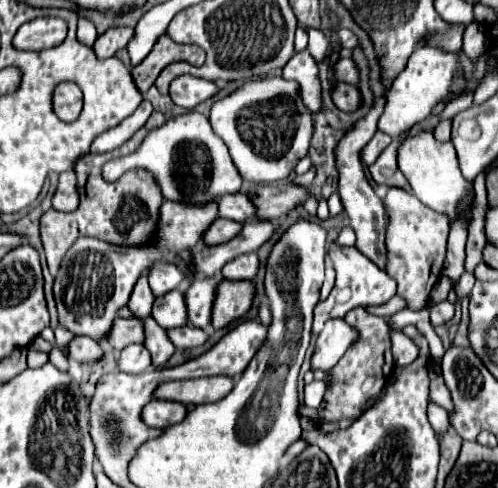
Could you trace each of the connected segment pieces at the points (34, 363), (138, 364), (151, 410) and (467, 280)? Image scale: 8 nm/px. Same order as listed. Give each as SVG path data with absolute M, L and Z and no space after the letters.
M30 347L28 349L28 367L40 367L44 363L48 363L48 353L40 353Z
M128 345L126 349L120 351L120 371L124 373L144 373L152 361L150 361L150 353L144 345Z
M152 399L144 411L142 411L142 419L146 425L150 427L158 427L158 429L166 429L170 425L180 423L188 413L188 407L184 403L176 403L176 401L162 401L162 399Z
M464 271L464 275L460 277L460 281L458 281L458 285L456 285L456 295L462 299L464 295L468 295L470 291L472 291L472 287L474 287L474 273L470 273L470 271Z

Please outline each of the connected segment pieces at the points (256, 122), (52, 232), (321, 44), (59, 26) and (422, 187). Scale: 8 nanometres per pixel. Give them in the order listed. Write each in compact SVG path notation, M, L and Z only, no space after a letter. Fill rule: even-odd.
M282 77L246 81L236 93L214 103L210 125L226 143L242 179L272 185L284 181L310 149L314 117L298 99L298 83Z
M154 111L150 115L148 123L120 149L104 153L104 155L84 155L76 161L74 171L78 175L80 207L72 213L62 213L62 211L50 209L42 217L42 243L46 249L46 259L48 259L48 267L50 267L52 275L56 275L56 271L60 269L60 263L62 263L68 247L72 247L72 243L82 235L96 237L96 239L102 239L102 241L108 241L114 245L124 245L124 247L148 245L154 241L158 217L160 217L160 203L164 201L164 197L160 195L160 187L156 187L156 179L152 179L152 173L144 171L144 169L132 169L132 171L126 171L116 181L104 181L102 165L110 159L134 153L140 147L140 143L144 141L144 137L152 129L164 125L164 121L166 121L166 117L158 111ZM142 227L146 227L146 229L142 231ZM142 239L146 239L146 241L142 243Z
M308 29L308 37L310 37L308 49L310 49L312 57L314 57L318 63L322 63L322 53L326 53L326 49L328 49L328 47L326 47L328 41L326 41L324 33L318 31L318 29Z
M38 17L24 23L14 39L12 45L20 51L42 51L56 47L66 37L66 23L58 17Z
M424 131L424 133L418 133L416 137L406 139L398 151L398 165L404 177L408 179L414 195L430 209L448 215L450 223L454 223L456 215L460 213L458 209L460 201L466 201L466 199L474 201L474 187L462 177L452 143L438 143L432 131Z

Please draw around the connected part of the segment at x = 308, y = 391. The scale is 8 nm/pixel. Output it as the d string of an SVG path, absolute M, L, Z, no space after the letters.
M312 381L310 385L306 385L306 389L304 389L304 401L306 401L306 405L318 409L320 403L322 403L324 391L326 391L326 385L322 381Z

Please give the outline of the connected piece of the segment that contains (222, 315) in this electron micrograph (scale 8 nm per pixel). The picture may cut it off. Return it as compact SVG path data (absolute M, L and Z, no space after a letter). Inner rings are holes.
M222 281L218 285L212 309L212 327L222 329L232 321L242 319L250 311L254 295L254 281Z

